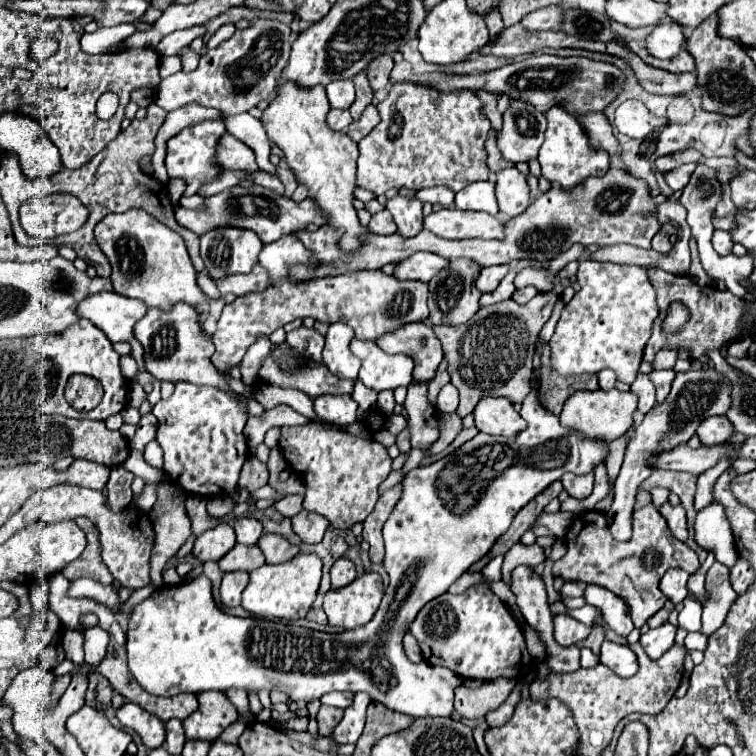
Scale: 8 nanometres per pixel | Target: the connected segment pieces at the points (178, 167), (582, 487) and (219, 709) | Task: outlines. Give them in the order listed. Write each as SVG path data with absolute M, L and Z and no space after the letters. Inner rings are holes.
M204 121L200 125L182 129L178 135L174 135L168 141L168 151L166 151L168 177L178 177L186 181L186 197L196 195L200 187L212 183L216 177L222 175L222 167L216 163L216 151L218 151L218 141L224 133L226 127L222 121Z
M566 473L562 477L562 485L564 489L572 495L572 497L588 497L592 493L592 485L594 485L594 473L584 473L584 475L574 475L574 473Z
M202 691L196 697L198 709L182 721L186 739L214 741L230 723L238 719L238 711L222 691Z

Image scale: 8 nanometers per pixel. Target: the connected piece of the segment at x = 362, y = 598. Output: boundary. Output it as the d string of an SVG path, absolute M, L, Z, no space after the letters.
M364 573L350 585L330 589L324 597L324 611L330 625L344 629L368 623L384 595L384 583L378 573Z

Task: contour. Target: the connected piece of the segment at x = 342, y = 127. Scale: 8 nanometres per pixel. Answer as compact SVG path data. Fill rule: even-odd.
M330 109L328 115L326 115L326 121L328 121L328 127L330 127L332 131L346 131L348 125L352 123L352 117L350 117L350 111Z

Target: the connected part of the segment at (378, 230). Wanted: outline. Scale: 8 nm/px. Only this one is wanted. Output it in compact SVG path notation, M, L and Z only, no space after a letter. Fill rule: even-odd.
M384 209L376 215L372 215L372 219L368 223L368 229L376 235L392 235L392 233L396 233L396 223L394 223L392 215L388 213L388 209Z

